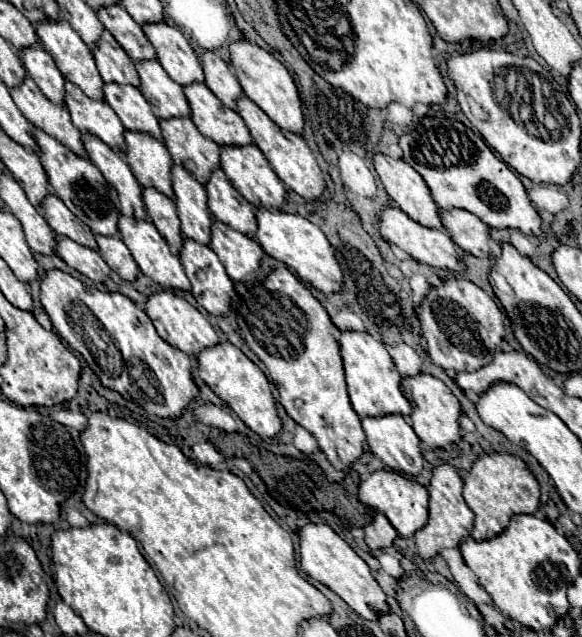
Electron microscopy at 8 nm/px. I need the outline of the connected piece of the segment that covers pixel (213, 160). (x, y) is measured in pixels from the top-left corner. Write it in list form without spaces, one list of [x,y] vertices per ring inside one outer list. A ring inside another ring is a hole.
[[[189,117],[159,119],[163,141],[173,163],[183,165],[199,183],[207,183],[211,171],[219,167],[219,145],[205,137]]]

